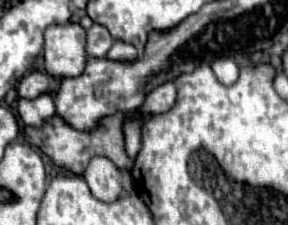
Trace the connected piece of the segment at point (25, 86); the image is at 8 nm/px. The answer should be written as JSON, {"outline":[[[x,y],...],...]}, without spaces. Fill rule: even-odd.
{"outline":[[[31,72],[21,78],[19,82],[19,96],[21,98],[37,98],[49,90],[49,78],[43,72]]]}

